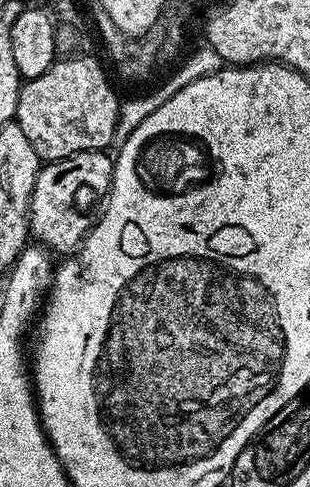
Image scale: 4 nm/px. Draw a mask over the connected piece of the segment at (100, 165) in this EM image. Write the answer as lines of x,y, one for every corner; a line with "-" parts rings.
86,151
73,157
44,162
33,185
31,235
39,238
36,240
48,248
57,246
59,219
66,217
67,207
72,207
79,215
87,215
94,203
102,204
111,193
111,174
114,168
112,156
107,151

